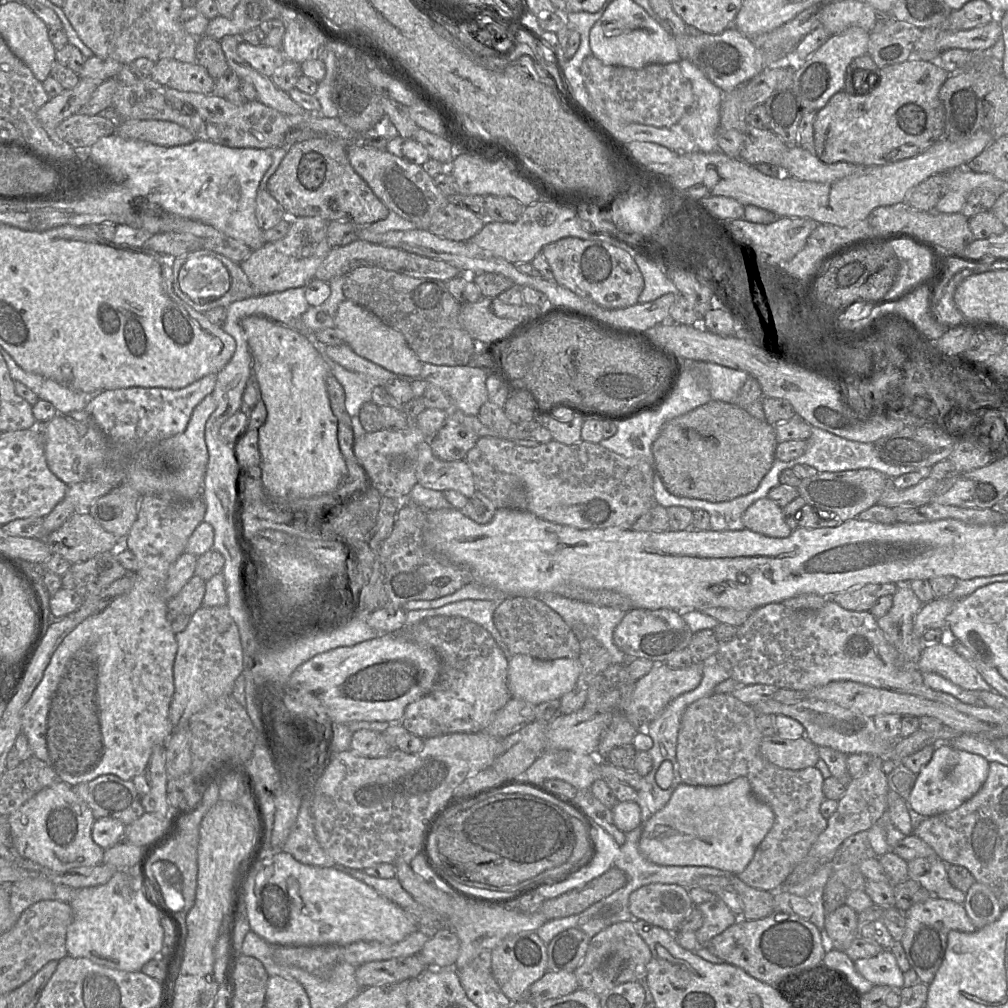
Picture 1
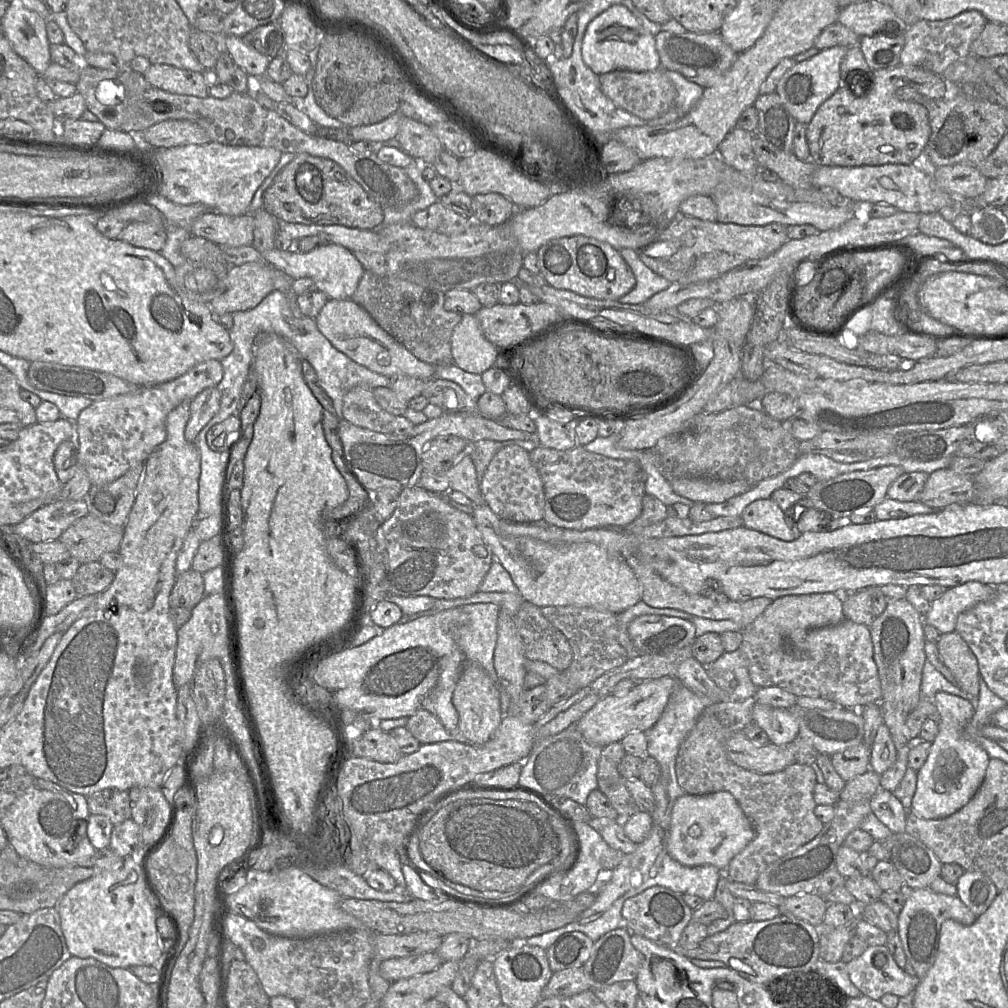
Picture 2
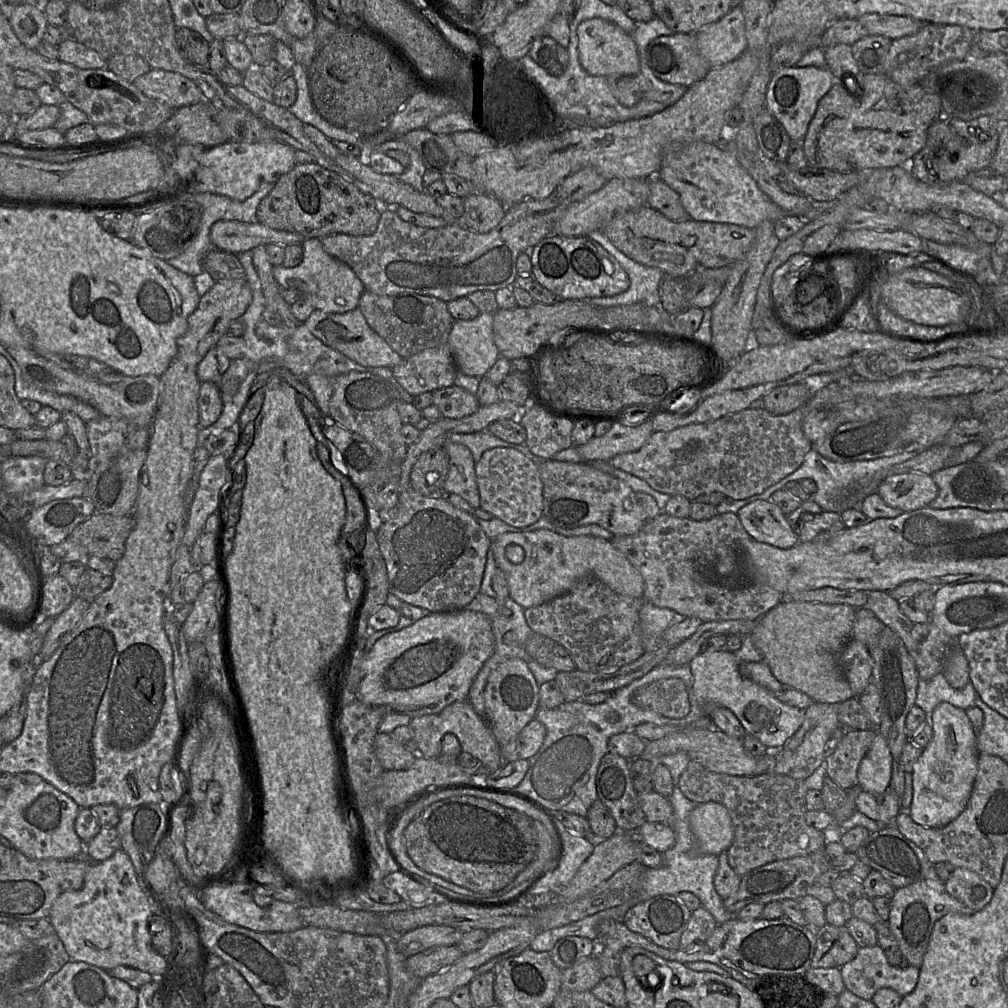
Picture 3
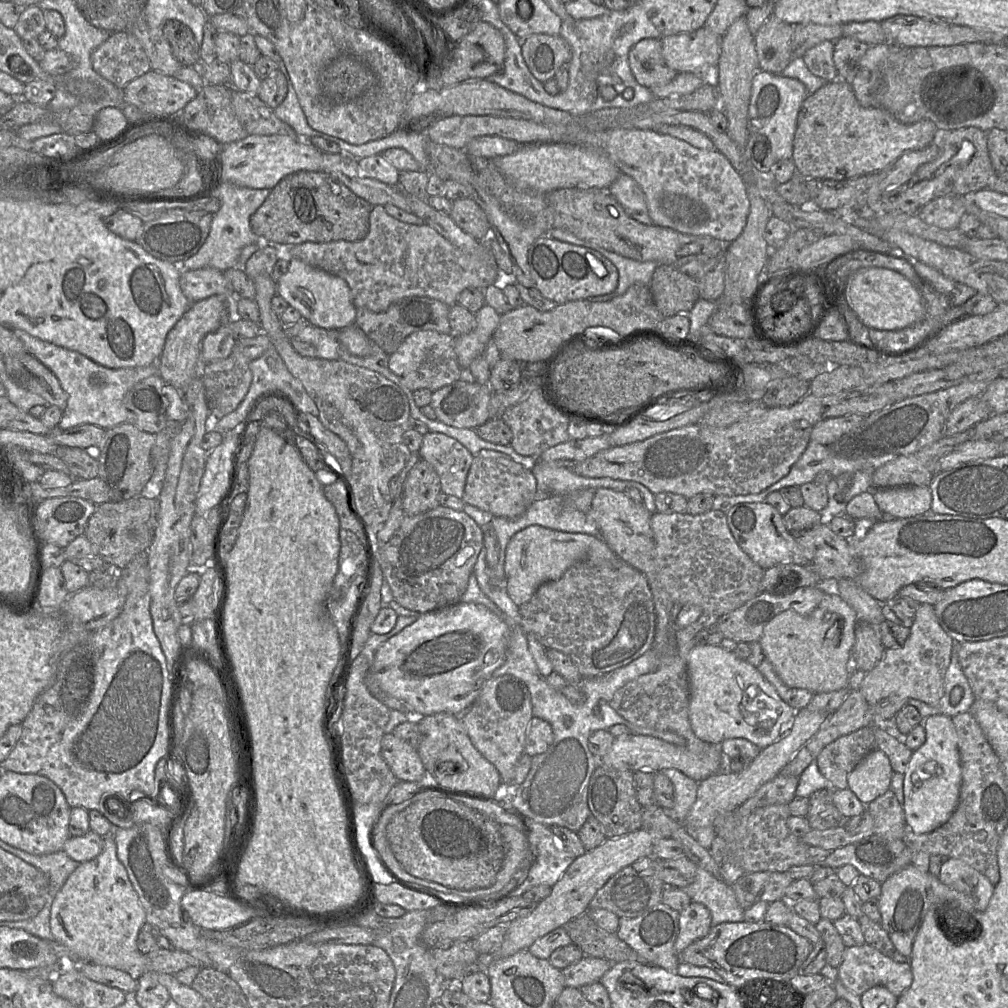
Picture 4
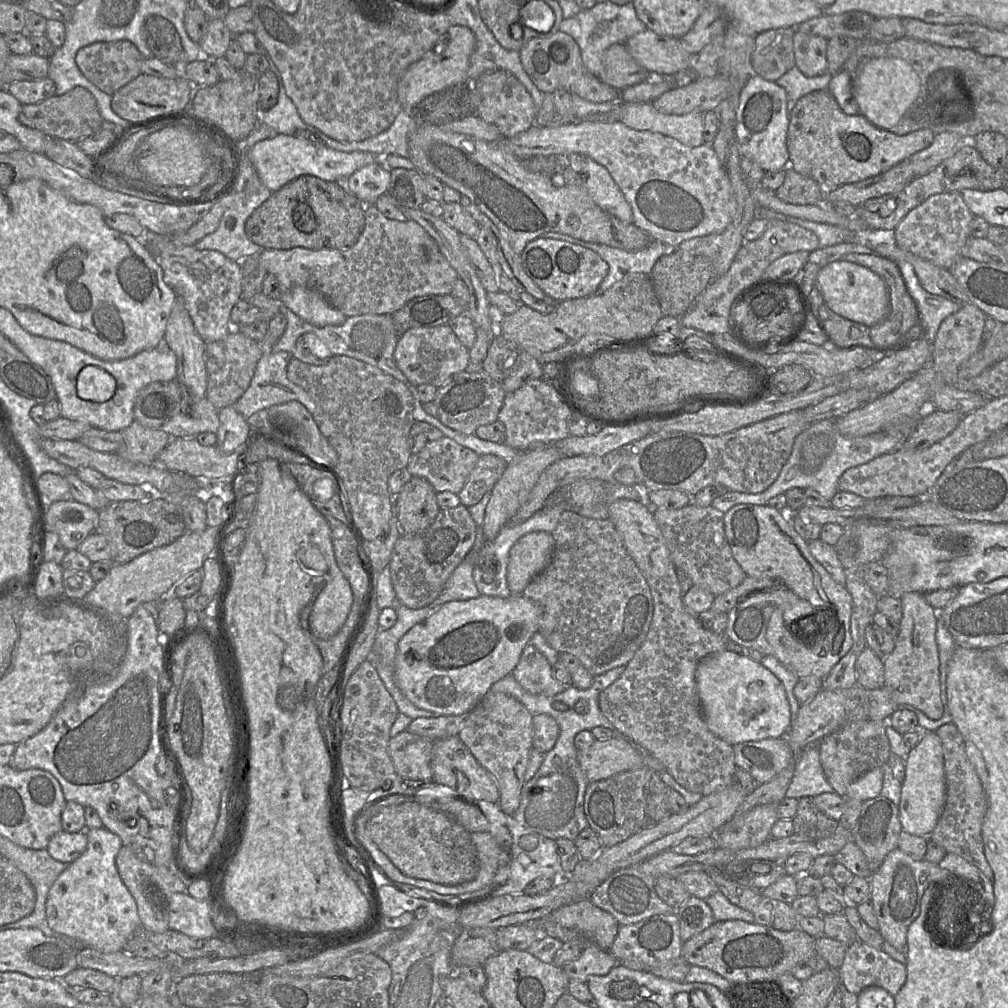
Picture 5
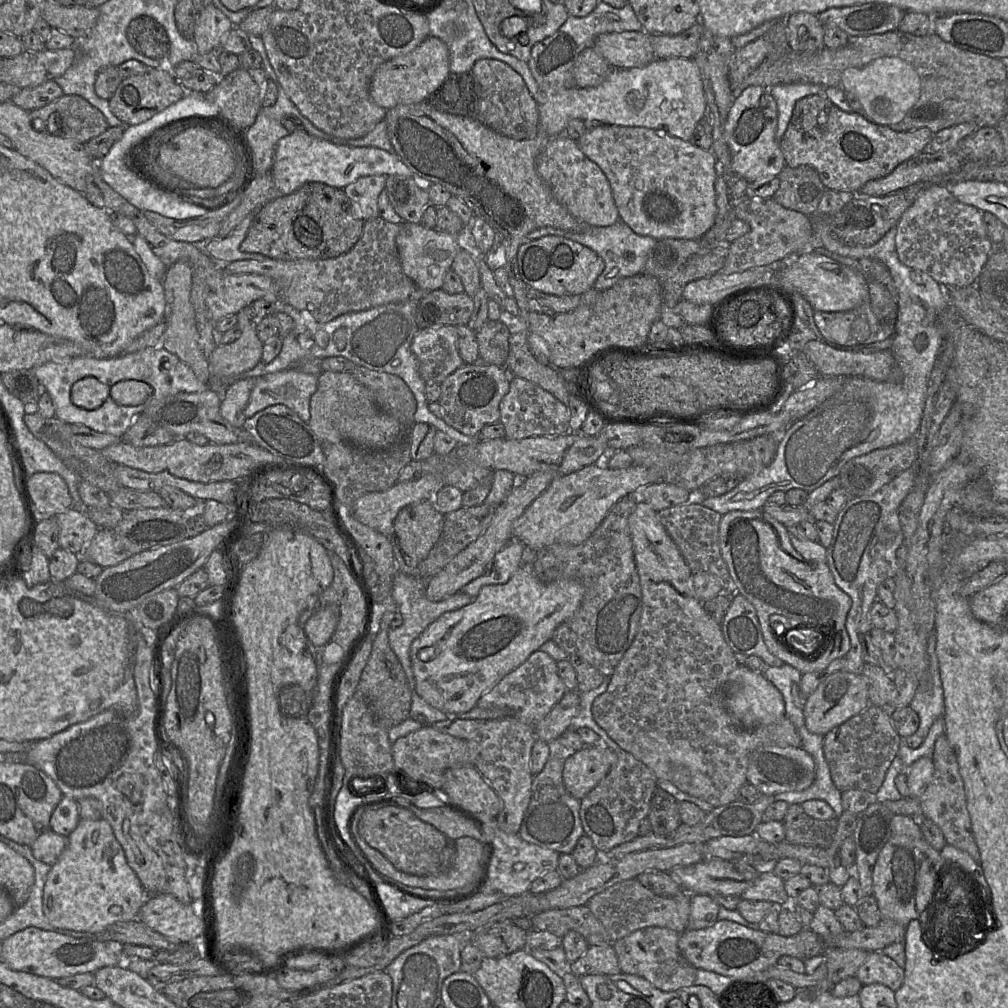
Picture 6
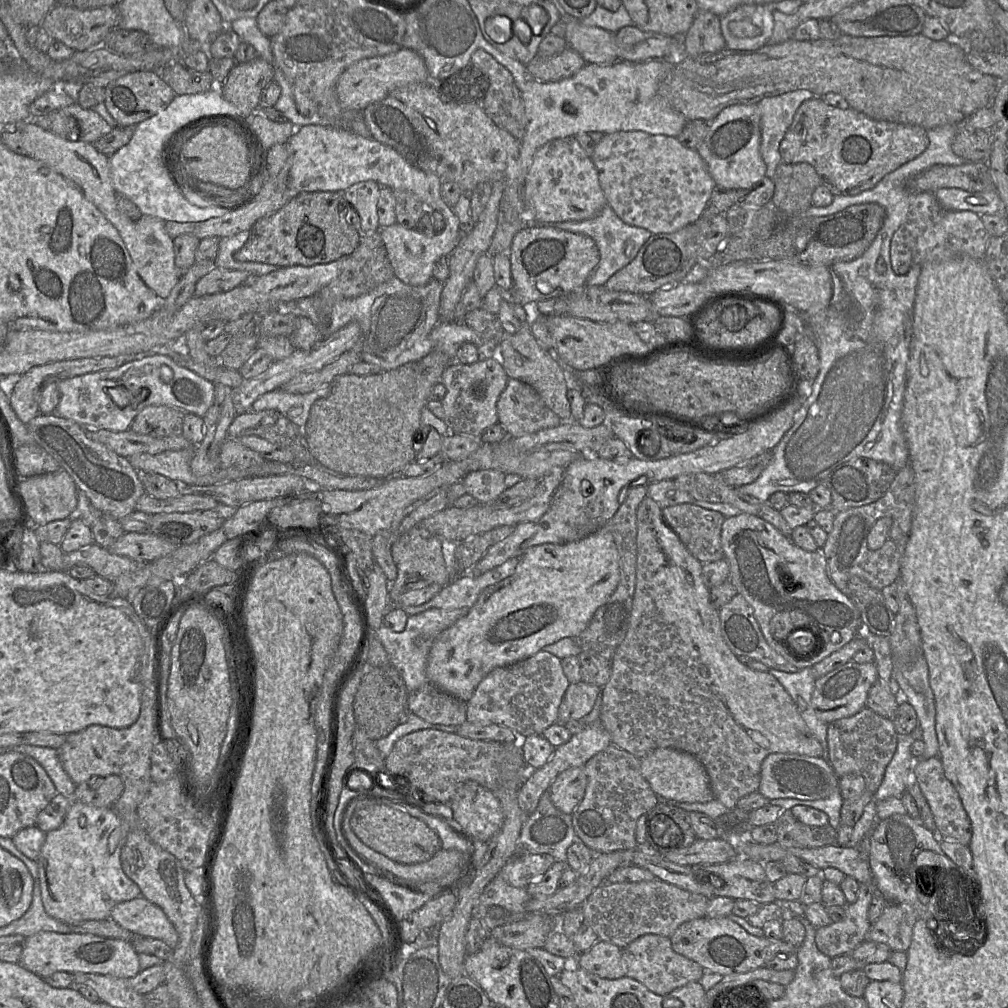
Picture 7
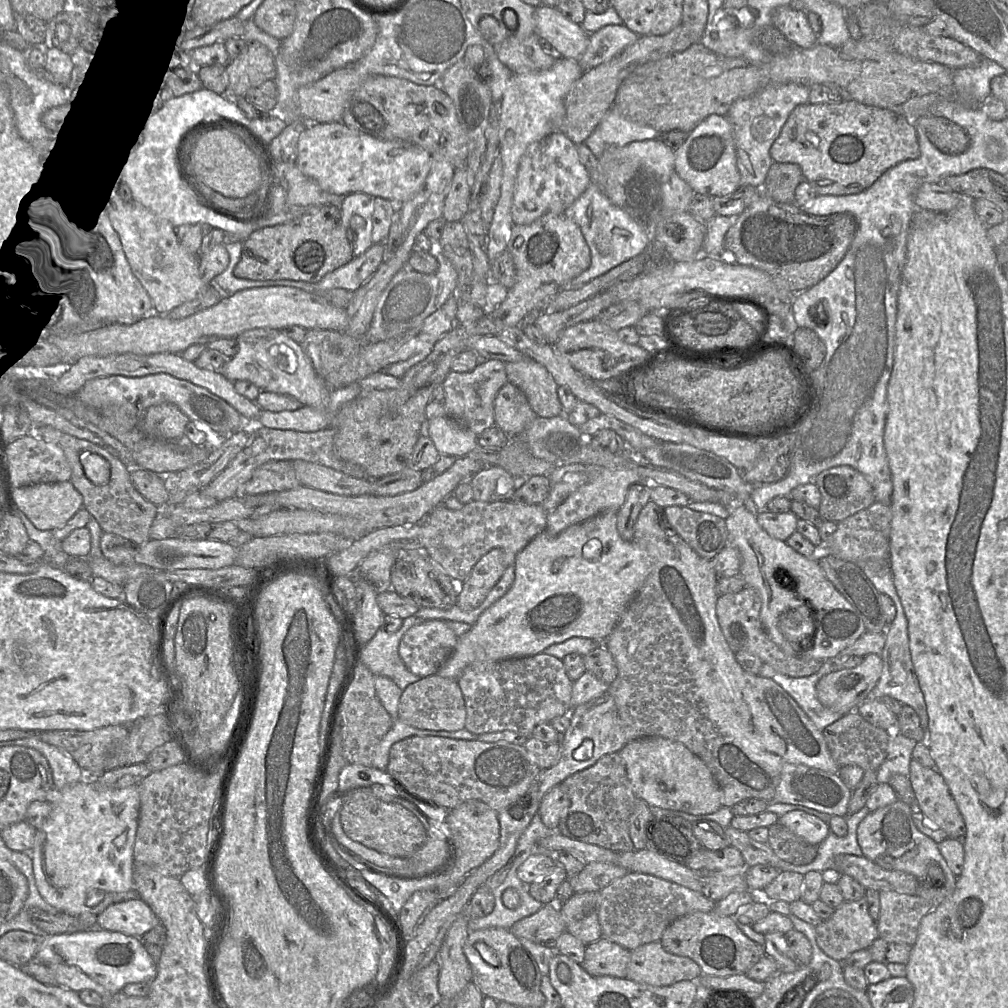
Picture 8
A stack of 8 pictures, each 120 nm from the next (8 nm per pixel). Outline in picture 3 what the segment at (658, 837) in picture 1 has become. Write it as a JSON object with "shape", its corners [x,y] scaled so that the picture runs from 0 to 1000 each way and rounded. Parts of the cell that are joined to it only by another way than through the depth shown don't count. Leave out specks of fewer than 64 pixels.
{"shape":[[[710,796],[689,799],[685,808],[685,821],[696,847],[712,849],[721,845],[728,832],[728,822],[719,800]]]}

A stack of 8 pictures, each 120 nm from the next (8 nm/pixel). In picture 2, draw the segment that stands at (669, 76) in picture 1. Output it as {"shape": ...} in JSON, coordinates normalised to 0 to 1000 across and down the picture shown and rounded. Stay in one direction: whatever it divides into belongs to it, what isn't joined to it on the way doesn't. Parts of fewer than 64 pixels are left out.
{"shape":[[[658,67],[640,71],[609,69],[595,73],[594,80],[599,94],[611,104],[638,118],[646,118],[660,112],[671,96],[671,87]]]}

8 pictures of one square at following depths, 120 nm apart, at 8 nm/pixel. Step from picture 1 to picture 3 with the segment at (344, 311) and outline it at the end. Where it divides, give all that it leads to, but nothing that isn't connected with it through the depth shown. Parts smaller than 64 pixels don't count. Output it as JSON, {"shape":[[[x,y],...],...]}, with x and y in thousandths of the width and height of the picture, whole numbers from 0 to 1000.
{"shape":[[[356,305],[342,311],[324,311],[318,308],[312,308],[301,320],[309,331],[319,340],[357,362],[389,366],[400,357],[380,335],[368,326]]]}

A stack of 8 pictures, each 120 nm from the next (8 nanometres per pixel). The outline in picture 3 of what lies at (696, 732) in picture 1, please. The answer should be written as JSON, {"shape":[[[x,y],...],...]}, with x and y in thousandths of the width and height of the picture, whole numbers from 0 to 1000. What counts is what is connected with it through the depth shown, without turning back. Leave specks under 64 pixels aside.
{"shape":[[[684,754],[680,765],[674,772],[673,781],[676,787],[690,799],[710,796],[721,802],[728,822],[728,832],[721,843],[721,851],[724,860],[734,870],[768,854],[801,849],[817,843],[816,824],[804,820],[799,815],[798,809],[801,806],[799,788],[803,783],[798,774],[790,774],[766,765],[751,770],[725,770],[703,765],[694,757]]]}

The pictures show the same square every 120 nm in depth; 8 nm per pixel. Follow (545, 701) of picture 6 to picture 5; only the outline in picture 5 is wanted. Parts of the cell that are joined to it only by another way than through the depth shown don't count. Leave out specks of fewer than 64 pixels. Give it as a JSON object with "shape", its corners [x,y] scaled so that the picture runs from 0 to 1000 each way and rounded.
{"shape":[[[524,638],[507,669],[527,688],[549,691],[562,682],[550,673],[548,664],[542,652]]]}

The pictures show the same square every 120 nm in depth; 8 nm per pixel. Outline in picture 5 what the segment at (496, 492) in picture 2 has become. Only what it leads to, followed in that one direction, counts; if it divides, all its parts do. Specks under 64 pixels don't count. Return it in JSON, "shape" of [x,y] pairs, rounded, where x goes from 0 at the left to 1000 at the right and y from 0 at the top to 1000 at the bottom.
{"shape":[[[492,451],[475,452],[461,482],[454,490],[457,501],[464,504],[473,500],[482,489],[488,487],[503,462],[504,459]]]}

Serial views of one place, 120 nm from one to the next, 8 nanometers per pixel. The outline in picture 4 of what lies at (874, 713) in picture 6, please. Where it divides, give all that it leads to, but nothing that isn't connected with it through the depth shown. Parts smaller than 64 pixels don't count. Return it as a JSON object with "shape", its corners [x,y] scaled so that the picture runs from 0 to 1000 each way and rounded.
{"shape":[[[862,721],[854,722],[838,730],[834,730],[816,742],[811,751],[811,758],[813,767],[824,778],[825,785],[841,782],[841,769],[869,742],[868,729]]]}

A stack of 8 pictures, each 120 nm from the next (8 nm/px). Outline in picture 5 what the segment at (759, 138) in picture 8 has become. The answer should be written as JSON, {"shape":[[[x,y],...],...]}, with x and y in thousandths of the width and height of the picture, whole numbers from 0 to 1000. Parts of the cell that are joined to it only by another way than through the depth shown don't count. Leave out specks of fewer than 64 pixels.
{"shape":[[[790,64],[774,76],[770,82],[780,90],[783,116],[795,96],[810,89],[819,89],[824,76],[821,71],[808,76],[799,75]]]}

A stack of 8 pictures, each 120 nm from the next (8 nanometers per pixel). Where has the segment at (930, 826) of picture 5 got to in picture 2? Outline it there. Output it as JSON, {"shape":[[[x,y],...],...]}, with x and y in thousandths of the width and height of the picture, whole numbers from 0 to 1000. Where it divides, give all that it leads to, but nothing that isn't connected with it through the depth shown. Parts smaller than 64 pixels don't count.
{"shape":[[[938,687],[929,688],[927,695],[931,703],[932,724],[918,757],[910,765],[909,785],[904,799],[905,806],[919,813],[938,812],[956,801],[975,777],[982,754],[970,737],[956,729],[967,704],[964,696]]]}

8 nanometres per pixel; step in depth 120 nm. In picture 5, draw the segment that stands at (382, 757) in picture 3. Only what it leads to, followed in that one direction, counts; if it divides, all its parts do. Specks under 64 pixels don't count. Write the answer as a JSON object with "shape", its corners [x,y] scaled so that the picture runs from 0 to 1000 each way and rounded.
{"shape":[[[405,725],[387,732],[385,746],[393,767],[400,773],[431,777],[427,760],[431,735]]]}

